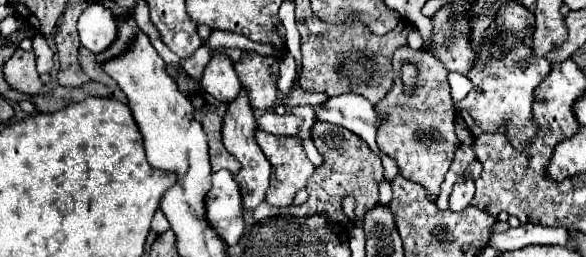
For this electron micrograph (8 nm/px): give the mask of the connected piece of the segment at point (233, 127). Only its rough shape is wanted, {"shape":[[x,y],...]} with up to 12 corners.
{"shape":[[245,91],[227,107],[223,143],[241,163],[235,181],[245,211],[265,201],[271,181],[255,143]]}

